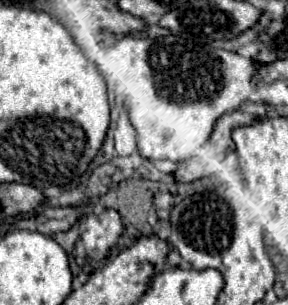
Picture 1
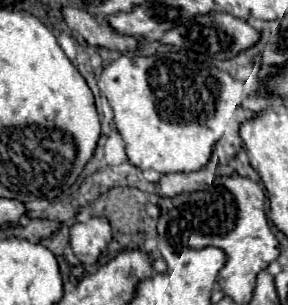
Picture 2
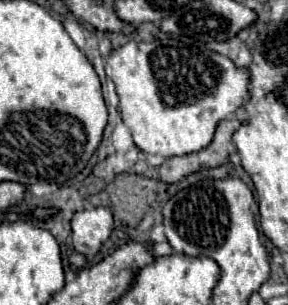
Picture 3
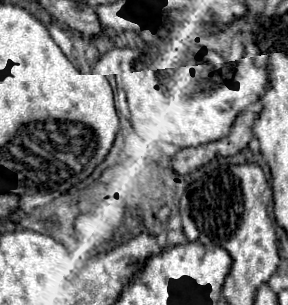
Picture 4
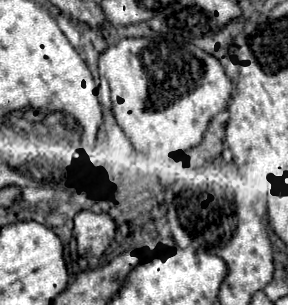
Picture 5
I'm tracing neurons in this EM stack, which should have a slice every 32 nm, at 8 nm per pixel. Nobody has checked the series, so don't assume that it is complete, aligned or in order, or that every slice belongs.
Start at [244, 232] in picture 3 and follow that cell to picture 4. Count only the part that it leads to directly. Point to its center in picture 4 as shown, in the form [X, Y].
[226, 207]

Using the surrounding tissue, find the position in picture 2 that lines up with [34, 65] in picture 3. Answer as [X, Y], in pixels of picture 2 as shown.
[29, 77]

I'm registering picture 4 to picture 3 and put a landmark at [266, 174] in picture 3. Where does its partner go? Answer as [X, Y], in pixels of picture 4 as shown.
[284, 162]

